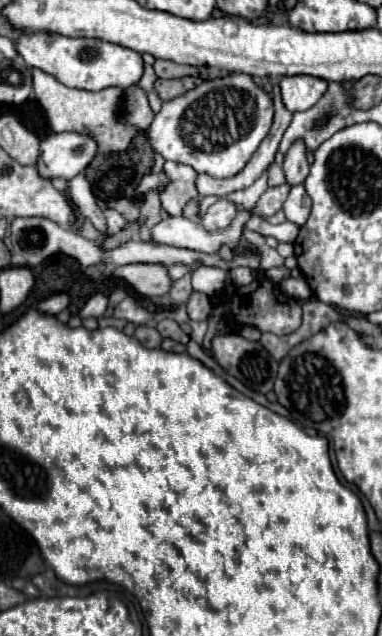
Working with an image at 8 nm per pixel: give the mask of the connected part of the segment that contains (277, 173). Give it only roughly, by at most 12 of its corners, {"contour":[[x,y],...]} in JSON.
{"contour":[[276,162],[268,166],[268,186],[284,184],[284,170]]}

